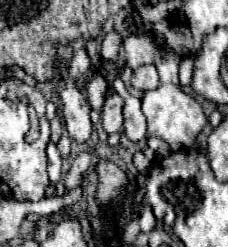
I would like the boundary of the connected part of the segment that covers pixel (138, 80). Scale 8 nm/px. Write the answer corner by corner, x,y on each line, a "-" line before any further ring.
144,64
144,66
136,68
134,74
132,74
132,86
138,88
138,90
154,90
156,86
160,86
156,66
154,64

